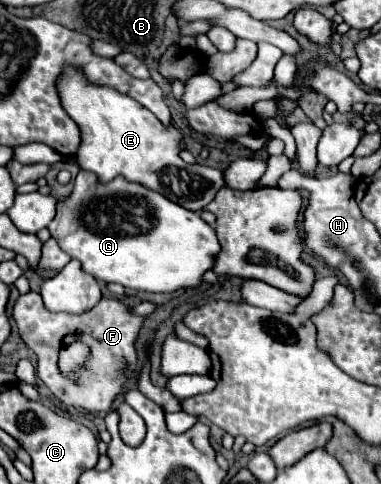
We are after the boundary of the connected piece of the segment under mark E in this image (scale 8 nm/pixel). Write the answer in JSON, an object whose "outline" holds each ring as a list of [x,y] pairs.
{"outline":[[[71,67],[59,79],[59,95],[65,111],[79,125],[83,135],[75,157],[79,159],[79,165],[93,171],[99,181],[107,183],[121,175],[131,183],[141,183],[143,187],[165,195],[189,211],[201,211],[215,199],[219,189],[227,187],[221,171],[187,165],[179,157],[181,133],[173,125],[161,125],[159,119],[135,99],[109,87],[89,85],[87,79]]]}

